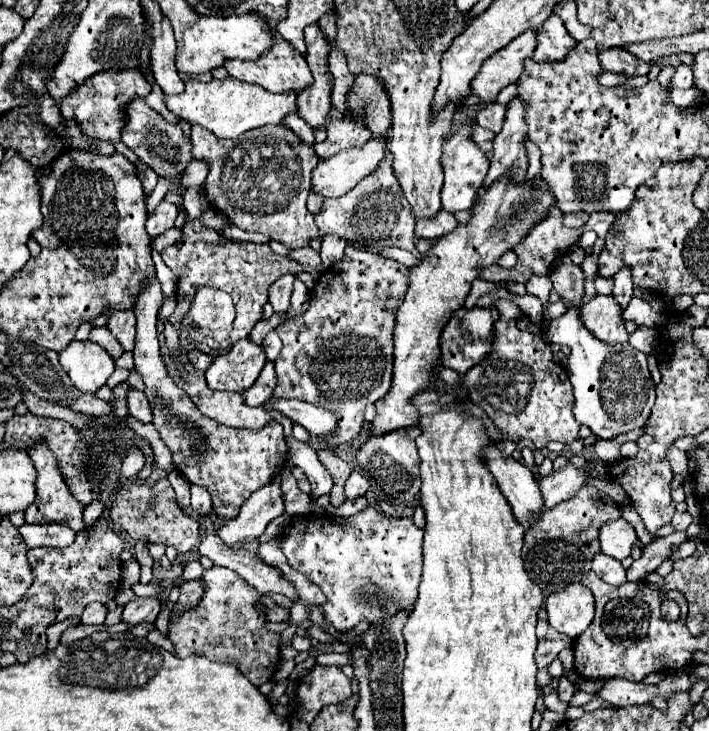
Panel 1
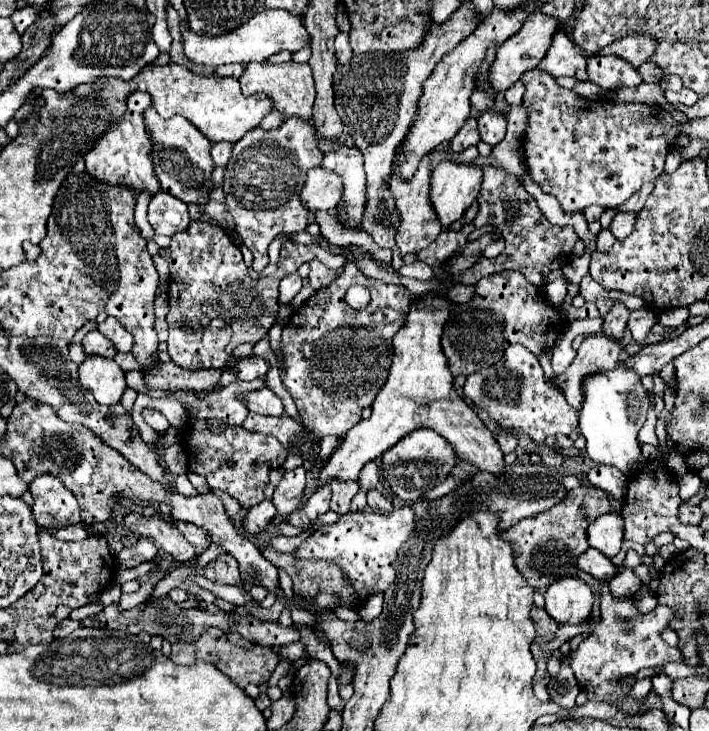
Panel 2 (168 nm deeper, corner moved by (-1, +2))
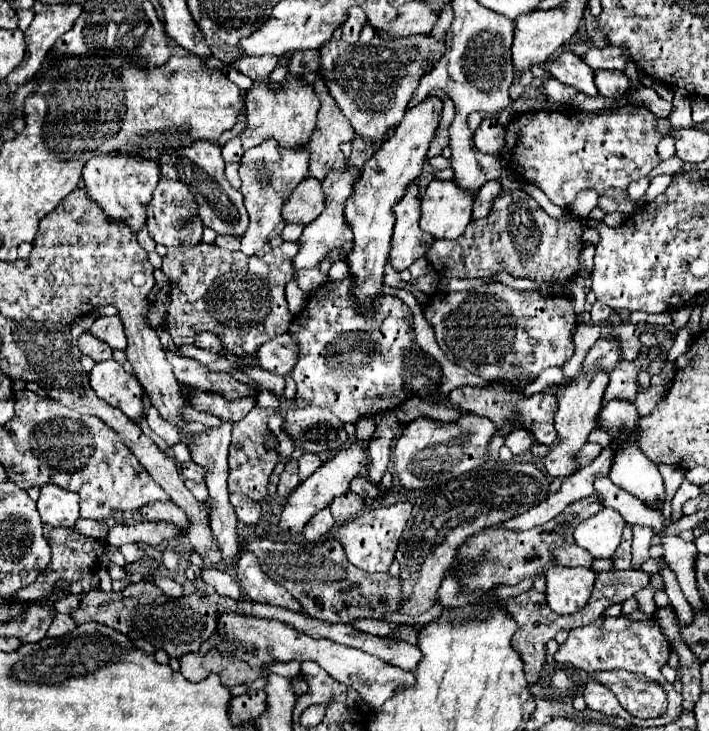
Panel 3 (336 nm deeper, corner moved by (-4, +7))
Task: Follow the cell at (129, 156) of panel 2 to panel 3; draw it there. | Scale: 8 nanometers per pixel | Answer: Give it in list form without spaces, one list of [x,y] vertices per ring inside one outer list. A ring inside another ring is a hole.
[[[107,153],[107,157],[97,155],[85,163],[83,179],[89,191],[89,197],[101,205],[107,217],[123,219],[137,233],[145,225],[145,209],[151,201],[151,193],[155,185],[161,179],[161,169],[157,161],[137,153],[131,153],[131,155]]]

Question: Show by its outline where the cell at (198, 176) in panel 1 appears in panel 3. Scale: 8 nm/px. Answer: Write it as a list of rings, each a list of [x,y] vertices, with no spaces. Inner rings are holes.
[[[287,75],[281,83],[275,83],[271,79],[253,81],[253,85],[245,91],[245,105],[249,113],[249,125],[239,133],[239,139],[243,143],[243,149],[247,151],[267,137],[273,137],[283,147],[307,145],[315,129],[315,115],[321,103],[315,95],[313,83],[307,83],[301,75]],[[271,85],[277,85],[277,89],[273,89]]]

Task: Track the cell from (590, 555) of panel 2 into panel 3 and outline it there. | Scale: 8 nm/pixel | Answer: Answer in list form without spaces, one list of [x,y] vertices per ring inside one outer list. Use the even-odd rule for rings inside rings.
[[[569,545],[569,547],[559,547],[553,553],[555,563],[559,565],[567,565],[567,567],[591,567],[593,565],[593,557],[587,553],[587,549],[579,549],[577,545]]]

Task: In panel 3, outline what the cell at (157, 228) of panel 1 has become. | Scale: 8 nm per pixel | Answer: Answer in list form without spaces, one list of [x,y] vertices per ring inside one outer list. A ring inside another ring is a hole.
[[[165,177],[159,181],[157,189],[153,191],[151,205],[147,205],[147,227],[151,237],[163,245],[195,245],[201,241],[203,221],[197,213],[197,205],[191,197],[191,191],[181,181],[169,181]]]

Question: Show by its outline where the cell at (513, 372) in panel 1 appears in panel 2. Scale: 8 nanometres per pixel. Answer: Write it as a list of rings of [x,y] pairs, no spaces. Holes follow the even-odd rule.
[[[508,346],[504,358],[496,366],[468,376],[464,384],[464,398],[472,406],[488,412],[500,428],[522,430],[538,444],[544,444],[546,436],[570,434],[578,426],[578,414],[568,406],[560,388],[552,388],[544,382],[538,358],[524,346]]]

